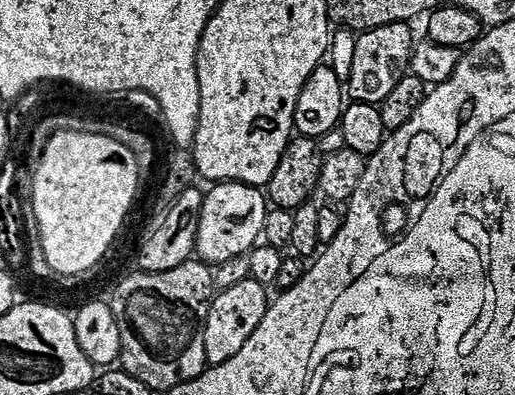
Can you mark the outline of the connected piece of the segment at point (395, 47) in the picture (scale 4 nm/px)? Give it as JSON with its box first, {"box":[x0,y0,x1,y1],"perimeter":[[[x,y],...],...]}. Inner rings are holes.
{"box":[348,23,416,105],"perimeter":[[[389,23],[383,27],[374,27],[357,36],[356,57],[352,64],[348,82],[348,95],[351,100],[360,103],[380,105],[400,85],[400,81],[411,70],[416,38],[410,32],[410,23]]]}

